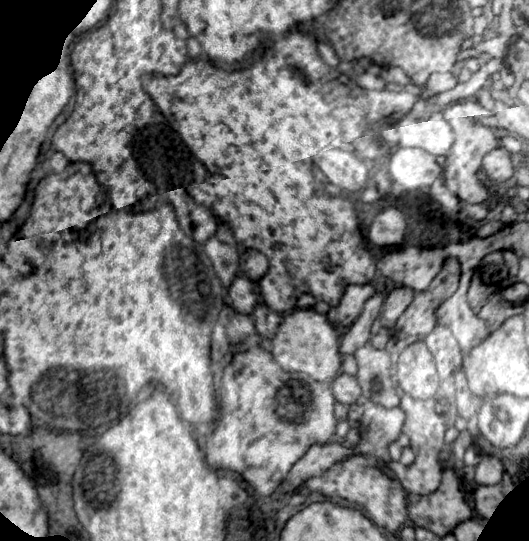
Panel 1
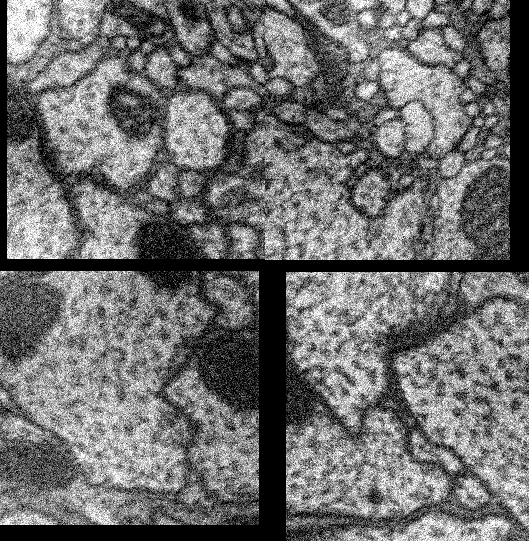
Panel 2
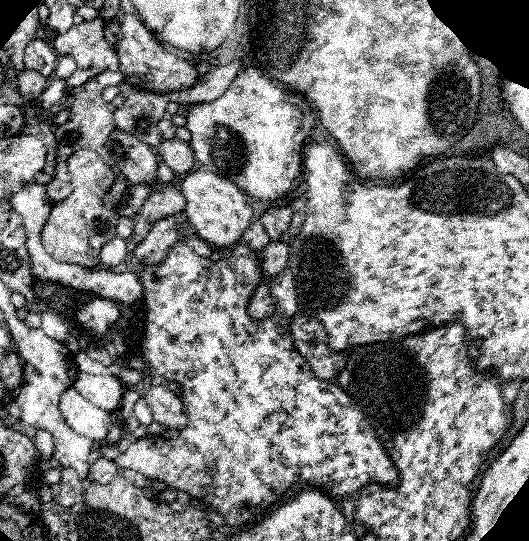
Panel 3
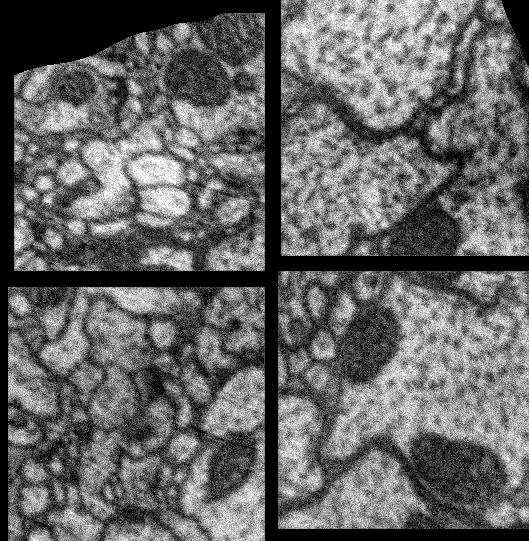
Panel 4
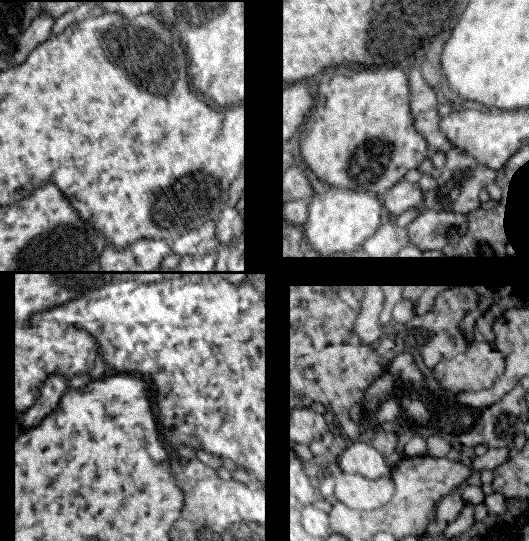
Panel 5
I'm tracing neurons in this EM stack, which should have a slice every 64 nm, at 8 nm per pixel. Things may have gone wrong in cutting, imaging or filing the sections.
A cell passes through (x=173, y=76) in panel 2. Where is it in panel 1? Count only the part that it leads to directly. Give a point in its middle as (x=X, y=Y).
(x=346, y=390)

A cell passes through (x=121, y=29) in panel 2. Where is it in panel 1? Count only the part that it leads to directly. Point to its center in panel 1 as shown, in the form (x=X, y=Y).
(x=379, y=426)

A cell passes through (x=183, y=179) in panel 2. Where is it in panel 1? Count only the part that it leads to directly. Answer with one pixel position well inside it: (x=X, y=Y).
(x=266, y=319)

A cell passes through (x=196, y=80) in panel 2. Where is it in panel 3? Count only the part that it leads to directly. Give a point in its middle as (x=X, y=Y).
(x=166, y=199)

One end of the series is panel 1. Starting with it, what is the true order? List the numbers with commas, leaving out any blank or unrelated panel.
1, 4, 3, 5, 2

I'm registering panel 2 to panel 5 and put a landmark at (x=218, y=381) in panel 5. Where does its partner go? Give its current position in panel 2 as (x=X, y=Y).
(x=383, y=286)

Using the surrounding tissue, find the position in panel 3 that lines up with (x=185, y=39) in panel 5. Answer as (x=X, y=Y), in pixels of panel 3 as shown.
(x=438, y=145)

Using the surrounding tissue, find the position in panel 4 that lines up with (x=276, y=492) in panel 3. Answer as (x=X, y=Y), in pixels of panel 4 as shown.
(x=343, y=133)

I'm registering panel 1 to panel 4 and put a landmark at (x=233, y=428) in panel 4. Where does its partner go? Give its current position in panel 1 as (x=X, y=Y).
(x=308, y=372)

